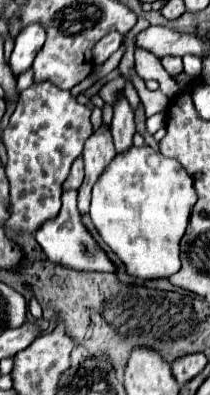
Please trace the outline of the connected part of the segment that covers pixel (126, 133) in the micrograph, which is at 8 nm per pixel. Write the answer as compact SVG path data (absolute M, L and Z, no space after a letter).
M124 95L118 97L114 107L114 119L112 119L112 141L116 147L116 153L124 153L132 147L134 137L134 113L126 101Z

